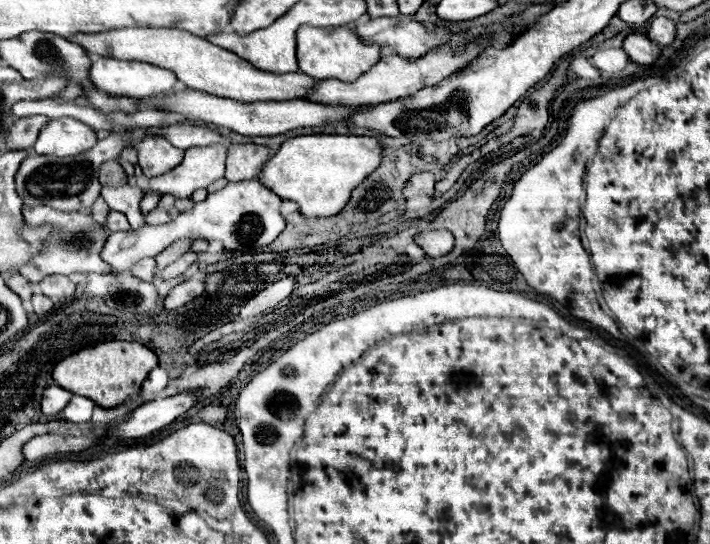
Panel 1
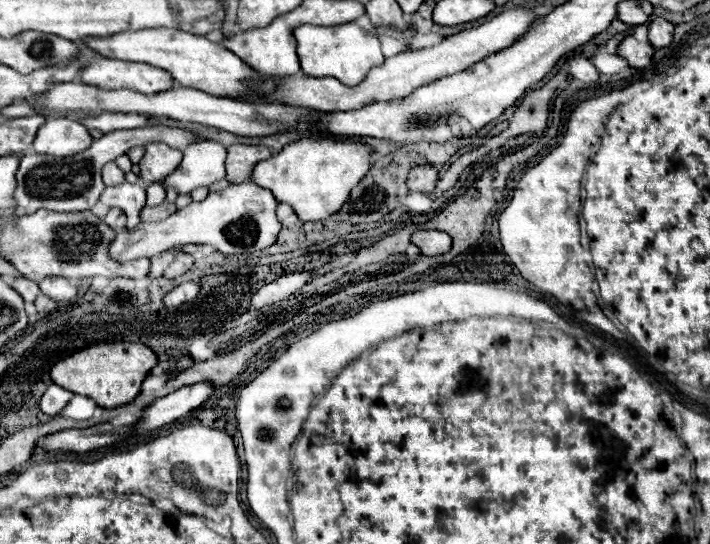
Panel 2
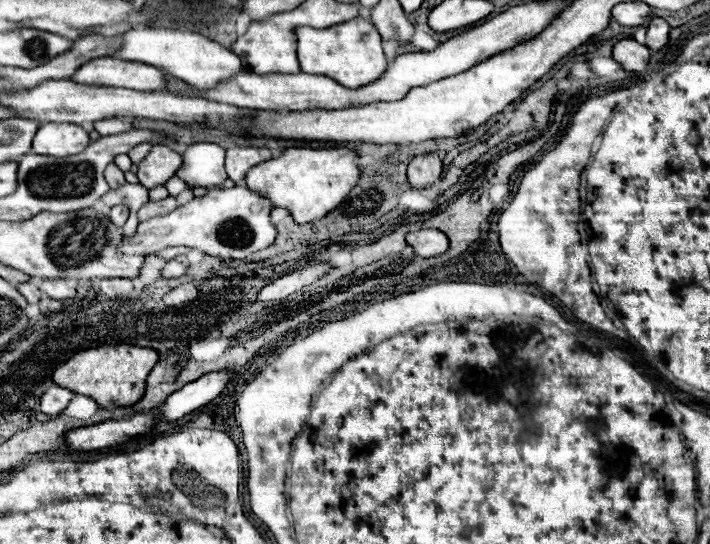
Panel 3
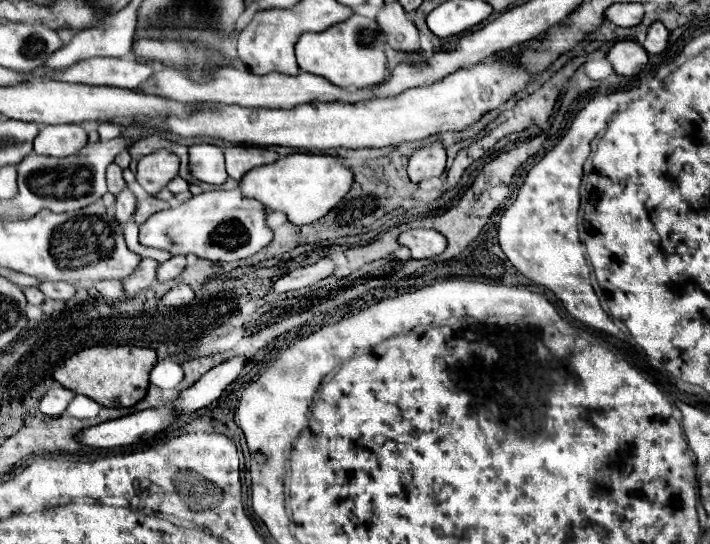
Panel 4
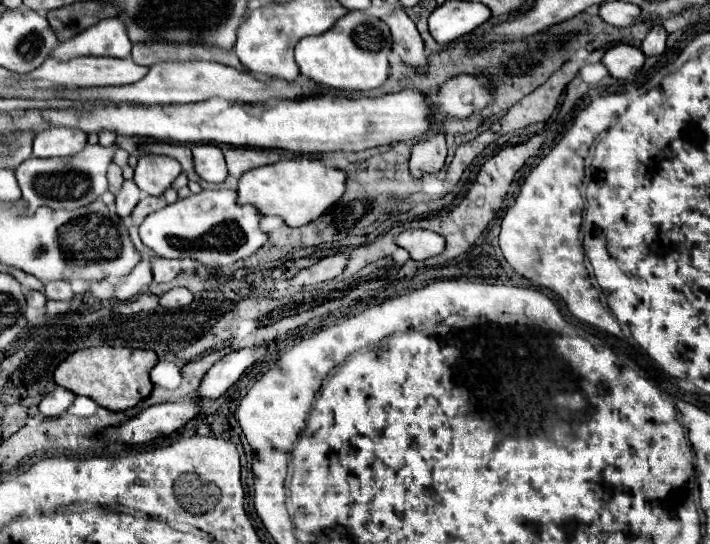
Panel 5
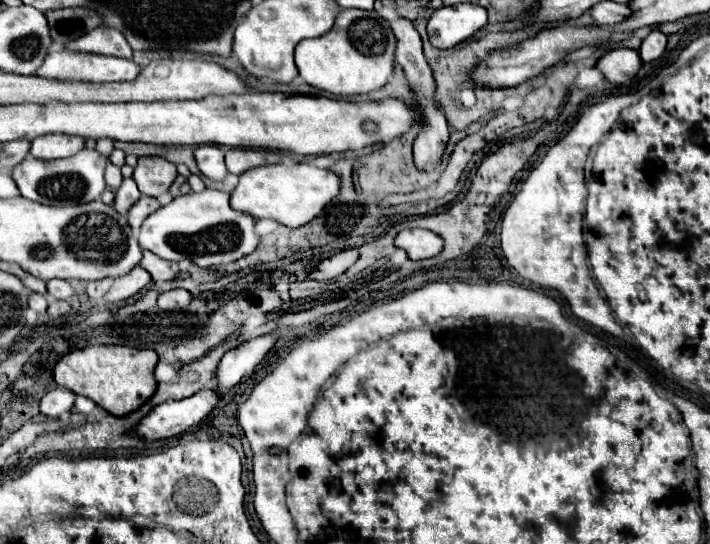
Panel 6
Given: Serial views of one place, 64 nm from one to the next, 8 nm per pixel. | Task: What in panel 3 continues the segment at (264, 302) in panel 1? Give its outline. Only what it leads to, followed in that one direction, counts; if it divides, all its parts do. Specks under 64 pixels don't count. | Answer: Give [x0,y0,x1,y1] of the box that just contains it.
[258,262,332,300]

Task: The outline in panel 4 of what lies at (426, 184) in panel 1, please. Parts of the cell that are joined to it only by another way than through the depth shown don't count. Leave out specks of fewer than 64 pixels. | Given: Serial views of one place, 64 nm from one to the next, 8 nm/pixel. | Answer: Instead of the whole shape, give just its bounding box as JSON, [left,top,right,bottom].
[408,142,446,182]

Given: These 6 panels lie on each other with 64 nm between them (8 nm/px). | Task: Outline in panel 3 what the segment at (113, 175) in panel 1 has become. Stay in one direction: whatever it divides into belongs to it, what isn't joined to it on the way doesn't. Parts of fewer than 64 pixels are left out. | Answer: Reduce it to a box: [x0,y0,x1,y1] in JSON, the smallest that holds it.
[104,164,126,190]

